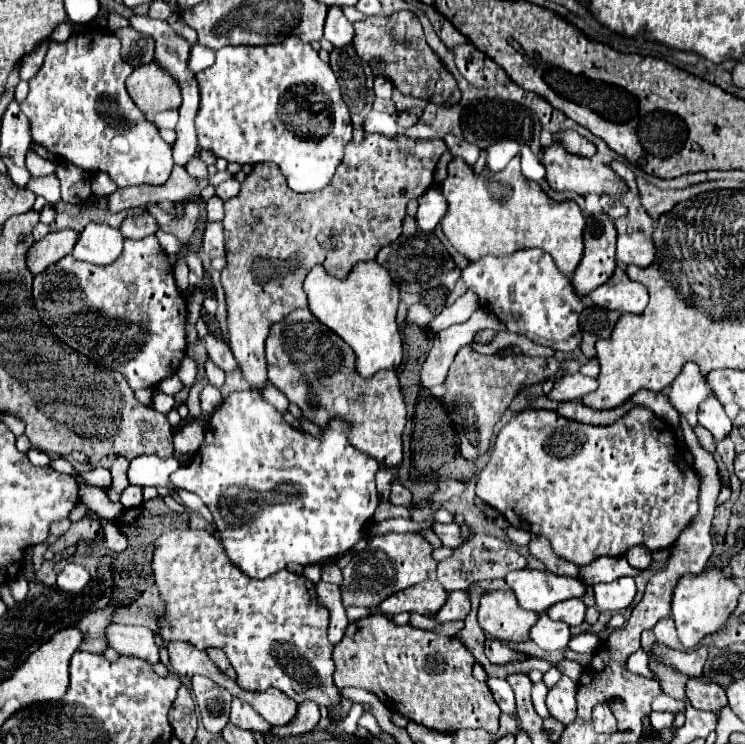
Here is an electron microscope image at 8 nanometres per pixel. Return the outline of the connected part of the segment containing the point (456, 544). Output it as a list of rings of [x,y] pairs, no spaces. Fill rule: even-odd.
[[[432,523],[434,525],[434,533],[440,537],[440,541],[444,543],[444,547],[450,547],[450,549],[460,549],[466,541],[462,537],[462,531],[460,531],[460,525],[456,523],[448,523],[448,525],[442,525],[442,523]]]

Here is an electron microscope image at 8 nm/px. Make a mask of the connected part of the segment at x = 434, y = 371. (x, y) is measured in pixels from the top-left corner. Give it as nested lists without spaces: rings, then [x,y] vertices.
[[[476,309],[472,313],[472,317],[462,323],[462,325],[454,325],[448,327],[446,331],[442,331],[436,341],[434,347],[430,349],[430,355],[426,359],[426,363],[422,365],[422,383],[424,387],[434,387],[434,385],[442,385],[448,367],[456,355],[456,351],[468,343],[472,343],[474,335],[482,329],[494,329],[494,331],[504,331],[504,323],[500,323],[500,319],[496,319],[496,315],[486,313],[484,309]]]

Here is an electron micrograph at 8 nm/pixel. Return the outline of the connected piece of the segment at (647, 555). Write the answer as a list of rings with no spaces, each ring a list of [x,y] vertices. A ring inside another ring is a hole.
[[[632,547],[632,549],[628,549],[626,559],[628,559],[628,563],[632,567],[644,569],[644,567],[648,567],[652,563],[652,553],[646,547]]]

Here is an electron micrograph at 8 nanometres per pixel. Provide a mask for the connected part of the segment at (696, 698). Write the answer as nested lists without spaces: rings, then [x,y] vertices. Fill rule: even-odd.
[[[688,679],[686,697],[692,703],[692,707],[702,709],[702,711],[718,713],[722,707],[726,707],[724,687],[706,679]]]

